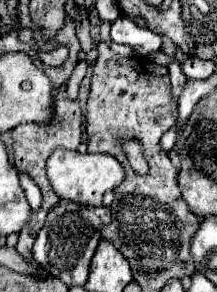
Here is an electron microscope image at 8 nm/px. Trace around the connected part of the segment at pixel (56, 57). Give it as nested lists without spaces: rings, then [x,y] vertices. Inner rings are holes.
[[[55,45],[53,49],[47,49],[47,51],[43,51],[43,57],[41,57],[41,61],[45,63],[45,65],[61,65],[65,59],[68,57],[68,49],[64,45]]]

